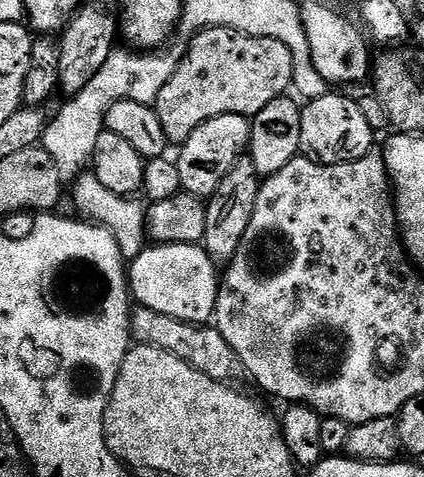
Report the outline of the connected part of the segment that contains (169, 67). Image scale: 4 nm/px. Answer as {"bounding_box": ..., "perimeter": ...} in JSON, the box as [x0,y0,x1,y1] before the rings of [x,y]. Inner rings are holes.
{"bounding_box":[41,49,176,182],"perimeter":[[[114,49],[85,89],[70,97],[65,102],[67,104],[47,123],[41,146],[53,161],[59,179],[64,182],[70,182],[77,177],[85,164],[88,165],[94,157],[97,138],[104,129],[109,106],[121,101],[133,101],[145,106],[154,105],[157,94],[176,72],[176,57],[167,58],[162,52],[124,49]]]}

